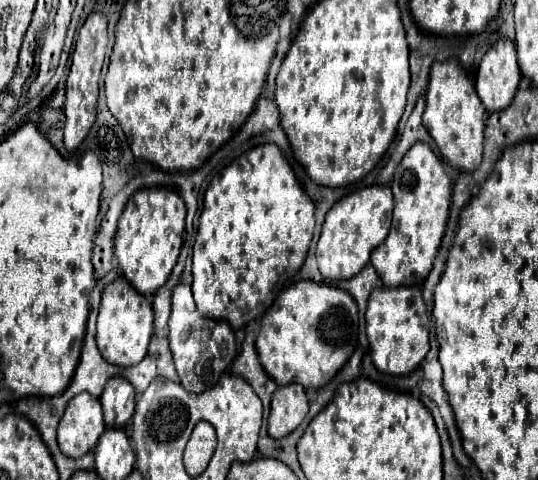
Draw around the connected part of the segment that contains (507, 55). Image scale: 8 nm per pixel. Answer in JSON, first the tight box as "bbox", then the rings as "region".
{"bbox":[476,38,520,112],"region":[[[500,38],[484,54],[478,74],[476,92],[488,112],[498,112],[510,106],[520,82],[516,46],[508,38]]]}

